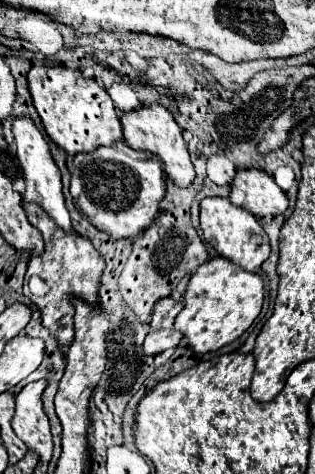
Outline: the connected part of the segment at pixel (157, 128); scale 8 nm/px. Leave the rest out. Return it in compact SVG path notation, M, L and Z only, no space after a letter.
M148 105L148 107L142 107L138 111L122 113L120 121L122 121L126 145L130 145L136 151L150 151L150 153L158 155L162 165L164 165L166 175L178 187L190 187L192 185L192 181L196 177L196 171L194 171L192 161L190 161L186 143L182 139L182 129L178 127L178 123L174 121L174 117L172 117L172 113L168 109L164 109L160 105Z

